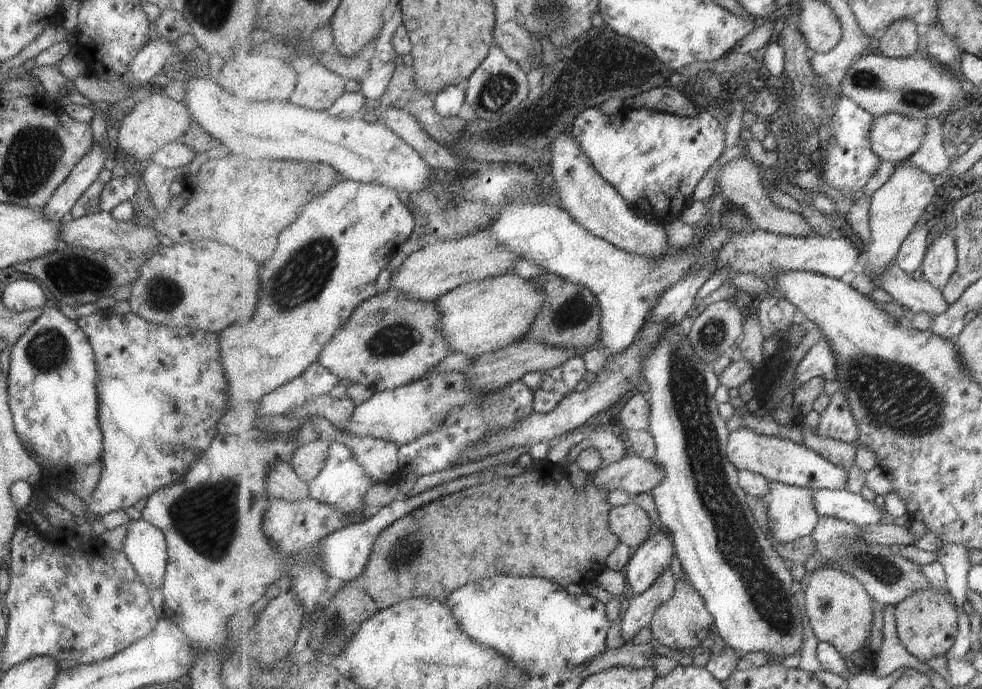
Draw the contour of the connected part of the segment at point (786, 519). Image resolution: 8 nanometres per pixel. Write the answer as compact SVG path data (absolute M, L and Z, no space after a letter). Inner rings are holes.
M769 479L768 522L775 542L794 542L810 536L820 520L811 488L790 486Z

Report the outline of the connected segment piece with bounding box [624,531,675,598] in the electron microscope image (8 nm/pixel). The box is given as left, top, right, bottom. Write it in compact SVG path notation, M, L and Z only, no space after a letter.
M658 531L637 549L624 572L629 586L628 598L641 596L653 587L671 566L675 554L673 546L672 536Z

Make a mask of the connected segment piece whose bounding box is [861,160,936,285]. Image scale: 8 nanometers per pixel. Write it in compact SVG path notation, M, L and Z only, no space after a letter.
M905 160L897 163L897 168L895 172L892 172L891 179L871 197L871 239L869 244L863 248L861 270L874 285L877 284L879 274L883 276L889 270L889 266L897 260L905 240L913 228L922 222L924 213L933 201L935 194L934 178Z

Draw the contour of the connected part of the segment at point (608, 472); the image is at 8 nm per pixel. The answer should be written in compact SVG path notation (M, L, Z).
M629 454L624 460L613 465L605 465L591 474L589 481L601 490L622 490L630 497L651 493L665 480L665 470L659 468L654 460Z

